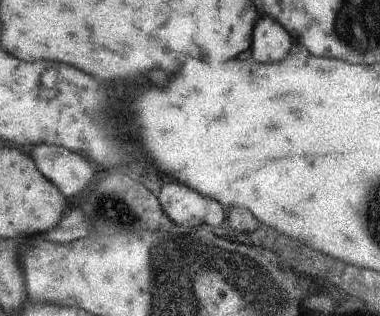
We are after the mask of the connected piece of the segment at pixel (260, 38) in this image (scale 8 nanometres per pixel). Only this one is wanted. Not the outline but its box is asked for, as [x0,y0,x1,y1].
[251,18,291,62]

